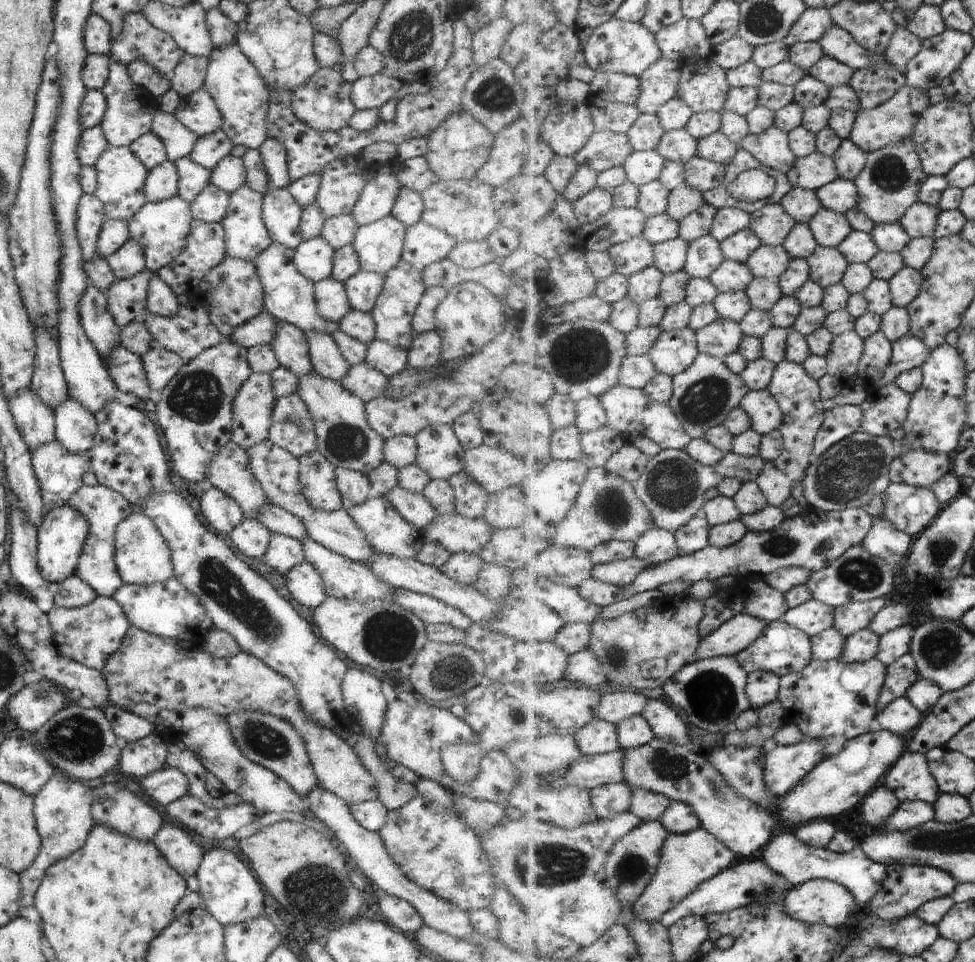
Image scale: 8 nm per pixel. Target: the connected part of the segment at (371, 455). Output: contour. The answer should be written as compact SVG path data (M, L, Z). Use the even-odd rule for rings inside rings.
M315 373L298 378L297 392L314 420L317 452L320 452L330 464L366 476L380 464L384 464L384 438L380 438L370 428L366 419L366 406L356 396L344 390L339 382L326 380Z

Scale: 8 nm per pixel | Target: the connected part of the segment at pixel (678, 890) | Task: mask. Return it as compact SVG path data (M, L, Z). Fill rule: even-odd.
M704 826L686 834L670 834L662 850L658 872L646 893L635 904L634 914L648 922L661 922L664 914L684 902L690 894L694 894L700 884L732 868L739 859L740 856L734 853L732 848L726 846L720 838L716 838L712 832L708 832Z

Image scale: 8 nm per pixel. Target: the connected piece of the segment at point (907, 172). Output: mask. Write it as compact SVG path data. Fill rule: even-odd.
M913 139L868 153L866 168L856 178L860 188L858 209L866 212L877 224L901 222L911 208L920 202L920 194L928 178Z

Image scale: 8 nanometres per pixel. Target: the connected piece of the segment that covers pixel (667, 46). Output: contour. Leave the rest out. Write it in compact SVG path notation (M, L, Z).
M682 18L680 22L657 34L663 58L685 64L690 56L710 56L714 45L700 20Z

